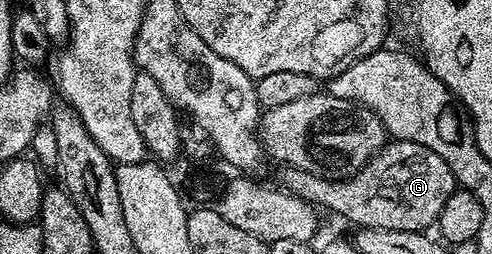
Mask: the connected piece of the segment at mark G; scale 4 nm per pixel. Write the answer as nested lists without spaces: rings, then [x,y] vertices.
[[[387,140],[381,151],[375,153],[359,173],[342,181],[329,181],[312,175],[312,171],[287,168],[285,172],[285,192],[339,213],[358,229],[409,233],[429,230],[429,225],[431,228],[437,222],[444,203],[456,191],[456,182],[448,163],[444,163],[436,151],[428,151],[428,147],[415,141]]]

